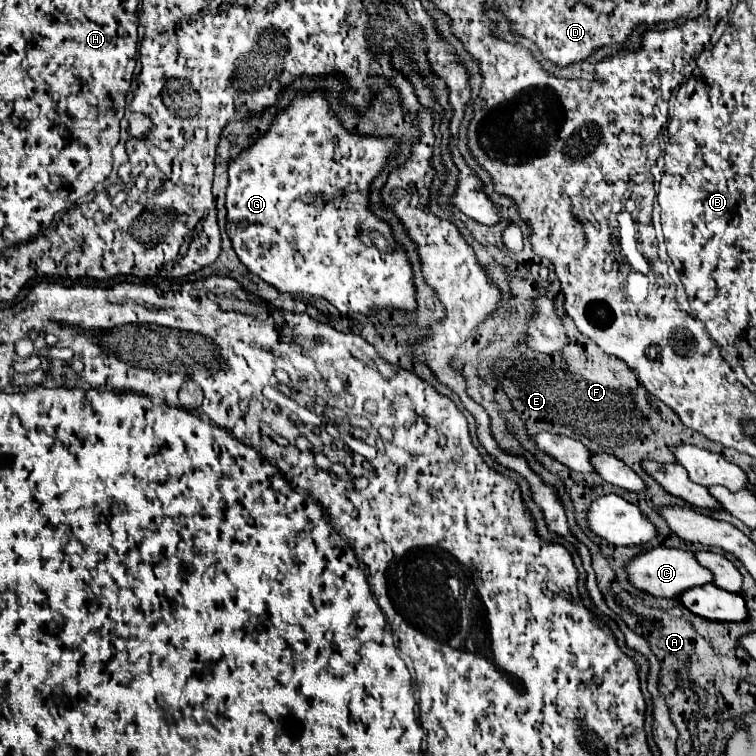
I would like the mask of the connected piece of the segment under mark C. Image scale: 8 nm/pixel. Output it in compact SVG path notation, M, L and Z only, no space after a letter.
M656 546L646 552L640 552L624 566L624 570L634 588L638 588L646 594L652 594L656 598L676 598L678 594L682 594L682 590L688 590L690 586L702 586L712 580L710 572L706 568L698 566L692 552L674 550L674 548L666 548L666 546Z

